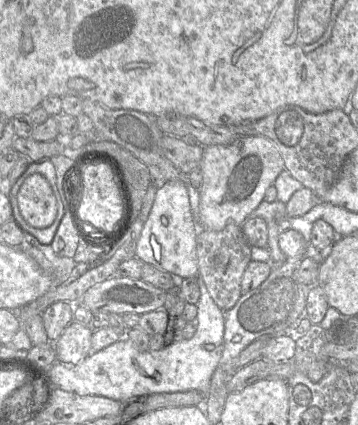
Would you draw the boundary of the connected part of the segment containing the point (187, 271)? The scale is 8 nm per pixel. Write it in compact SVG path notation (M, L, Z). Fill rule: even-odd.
M171 180L157 189L147 220L136 243L135 257L182 279L198 276L196 242L198 226L194 220L187 185Z

